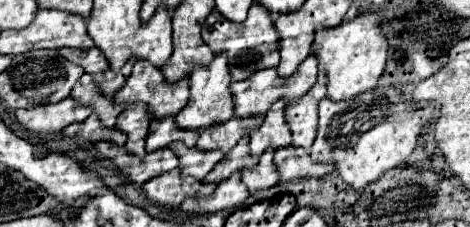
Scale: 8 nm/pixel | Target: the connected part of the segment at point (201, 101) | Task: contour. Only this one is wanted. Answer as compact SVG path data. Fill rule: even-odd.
M223 54L215 56L209 68L195 68L189 76L189 102L187 106L175 116L175 122L181 130L191 130L191 132L205 132L213 126L225 124L227 120L233 118L233 104L231 104L231 92L229 92L229 82L231 76L227 72L227 58Z

